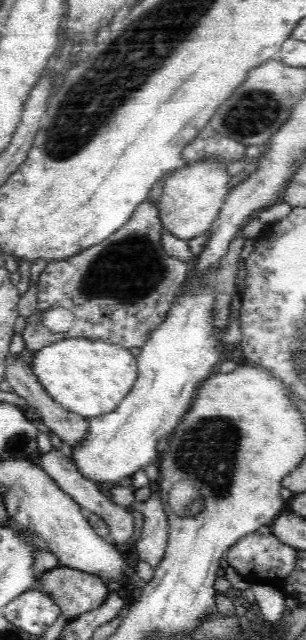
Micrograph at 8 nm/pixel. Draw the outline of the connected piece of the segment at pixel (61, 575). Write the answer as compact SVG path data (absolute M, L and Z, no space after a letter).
M64 566L38 576L34 588L42 588L45 594L55 598L66 621L100 607L110 592L100 576Z

